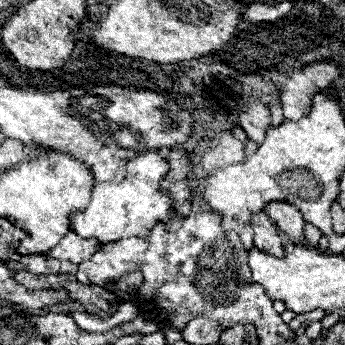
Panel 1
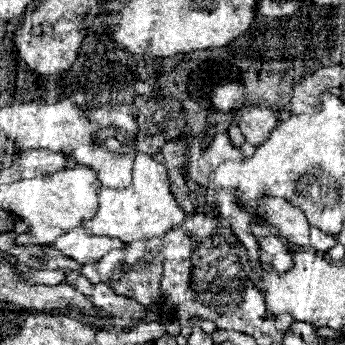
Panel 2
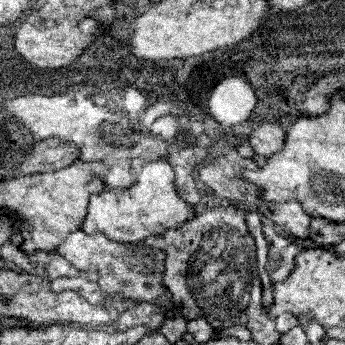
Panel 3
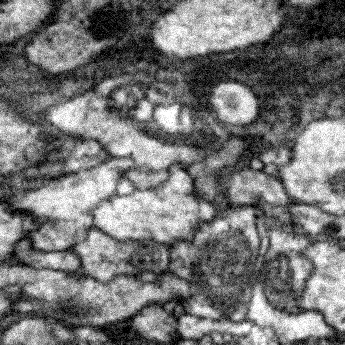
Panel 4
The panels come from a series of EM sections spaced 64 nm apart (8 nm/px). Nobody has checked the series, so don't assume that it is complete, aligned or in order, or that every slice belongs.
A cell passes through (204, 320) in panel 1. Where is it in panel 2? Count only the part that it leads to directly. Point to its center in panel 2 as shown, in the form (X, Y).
(199, 339)

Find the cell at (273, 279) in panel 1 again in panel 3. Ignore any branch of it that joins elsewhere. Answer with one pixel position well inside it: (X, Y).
(337, 291)

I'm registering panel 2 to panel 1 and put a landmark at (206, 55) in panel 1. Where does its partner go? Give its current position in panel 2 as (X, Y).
(208, 44)

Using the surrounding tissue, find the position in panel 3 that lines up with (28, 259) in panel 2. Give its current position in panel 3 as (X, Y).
(31, 267)

